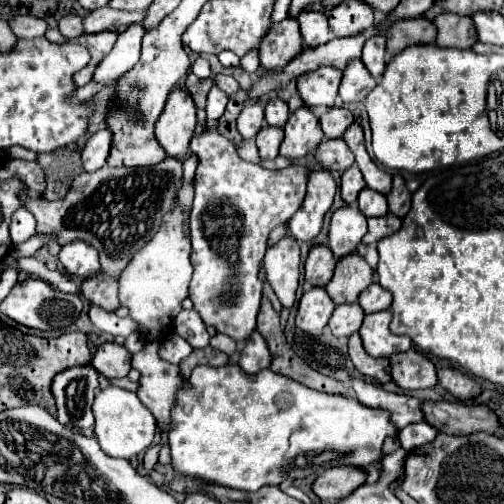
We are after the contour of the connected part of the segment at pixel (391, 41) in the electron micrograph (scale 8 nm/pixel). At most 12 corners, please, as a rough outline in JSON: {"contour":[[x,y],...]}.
{"contour":[[426,17],[402,19],[386,31],[386,49],[434,43],[436,27]]}

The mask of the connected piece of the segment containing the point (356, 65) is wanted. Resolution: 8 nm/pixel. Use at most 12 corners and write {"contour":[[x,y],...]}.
{"contour":[[360,59],[344,69],[340,97],[344,103],[364,101],[376,87]]}

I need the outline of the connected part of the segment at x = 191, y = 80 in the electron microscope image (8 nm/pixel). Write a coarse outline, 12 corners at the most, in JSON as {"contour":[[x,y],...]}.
{"contour":[[188,73],[184,87],[202,109],[212,87],[210,79]]}

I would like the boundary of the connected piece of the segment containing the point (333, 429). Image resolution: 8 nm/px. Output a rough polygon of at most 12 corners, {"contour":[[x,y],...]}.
{"contour":[[196,367],[178,475],[258,491],[370,467],[398,429],[356,397]]}

